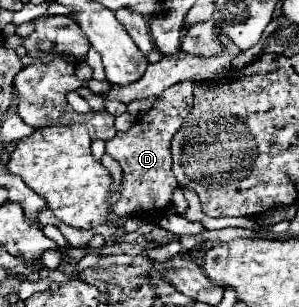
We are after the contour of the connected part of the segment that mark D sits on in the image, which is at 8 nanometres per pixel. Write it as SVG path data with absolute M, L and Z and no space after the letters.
M194 81L172 85L160 97L156 97L152 109L142 113L130 131L116 133L114 139L106 141L108 155L112 155L122 165L124 173L124 189L118 203L112 205L112 211L118 217L130 217L136 213L144 213L146 217L160 217L172 203L172 193L178 189L178 181L172 173L170 141L192 109L194 85Z

